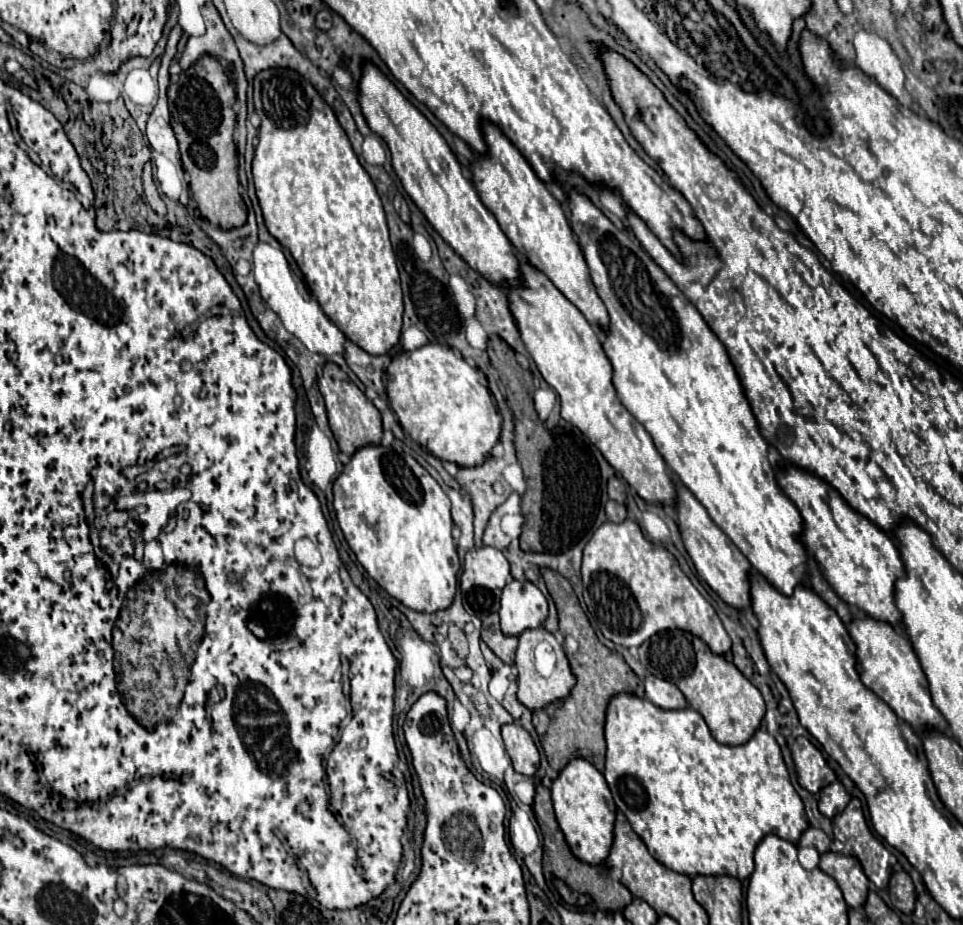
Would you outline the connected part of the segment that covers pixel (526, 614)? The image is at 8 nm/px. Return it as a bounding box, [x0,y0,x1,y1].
[500,580,548,636]

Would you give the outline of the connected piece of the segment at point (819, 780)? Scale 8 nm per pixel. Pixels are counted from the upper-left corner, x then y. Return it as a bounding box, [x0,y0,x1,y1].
[792,736,836,794]

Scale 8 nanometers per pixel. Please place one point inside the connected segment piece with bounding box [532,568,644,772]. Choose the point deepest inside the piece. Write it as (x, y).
(571, 728)

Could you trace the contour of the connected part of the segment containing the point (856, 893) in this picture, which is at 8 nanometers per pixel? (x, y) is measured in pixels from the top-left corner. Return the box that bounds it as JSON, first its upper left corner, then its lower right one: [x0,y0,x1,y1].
[820,852,868,908]

